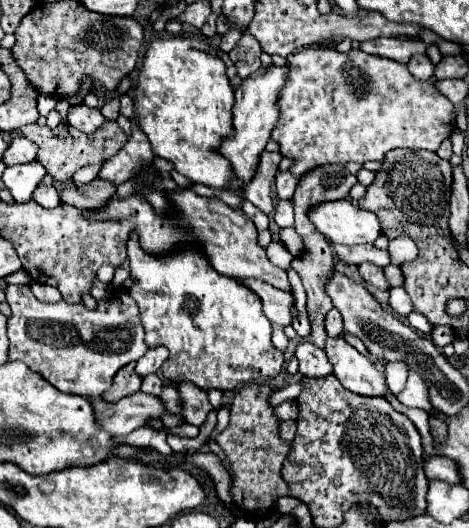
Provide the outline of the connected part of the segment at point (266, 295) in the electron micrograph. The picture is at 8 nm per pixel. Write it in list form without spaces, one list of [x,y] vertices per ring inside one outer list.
[[[243,280],[245,286],[249,286],[263,302],[263,312],[271,320],[273,326],[287,326],[293,322],[291,310],[295,306],[295,298],[289,292],[283,292],[275,286],[269,286],[261,280]]]

